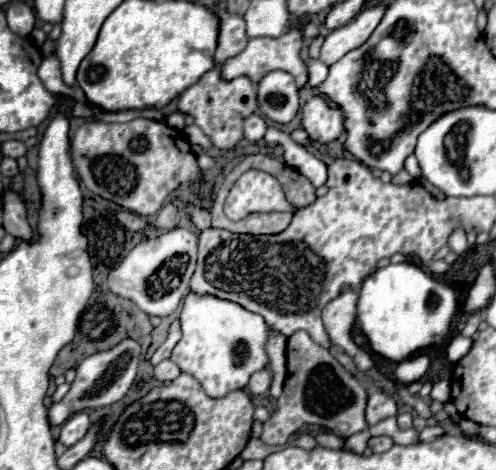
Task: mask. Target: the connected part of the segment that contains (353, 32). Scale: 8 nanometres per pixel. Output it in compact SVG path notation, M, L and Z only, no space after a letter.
M381 4L373 8L365 8L349 24L329 32L325 38L325 44L321 46L319 60L331 66L337 60L341 60L347 52L363 46L373 34L373 30L377 28L377 24L381 22L383 14L385 14L385 6Z

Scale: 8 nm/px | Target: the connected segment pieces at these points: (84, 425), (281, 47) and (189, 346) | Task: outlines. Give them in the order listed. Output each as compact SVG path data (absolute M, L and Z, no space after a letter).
M79 412L77 416L69 418L69 420L61 426L59 442L61 442L61 444L65 444L67 448L69 448L69 446L73 446L73 444L77 444L77 442L87 434L89 426L91 426L89 416L87 416L85 412Z
M297 28L285 32L279 38L253 38L253 40L247 42L243 52L239 52L237 56L233 56L233 58L223 62L221 78L229 82L229 80L235 80L239 76L247 76L253 84L257 84L267 72L285 70L285 72L289 72L295 78L297 88L303 90L305 84L309 82L309 72L307 72L307 68L305 68L305 64L301 60L301 42L303 42L303 36L301 36L301 32Z
M189 292L183 300L179 318L183 338L175 346L171 360L181 368L181 372L195 376L207 396L225 396L229 390L241 390L247 386L253 372L267 366L267 324L261 316L245 310L243 306L211 294Z

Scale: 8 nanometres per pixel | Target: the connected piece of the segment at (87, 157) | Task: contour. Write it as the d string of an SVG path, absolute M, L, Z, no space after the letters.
M147 118L125 124L101 120L81 124L71 140L71 156L87 190L141 216L159 212L179 184L193 182L201 172L187 138L175 128Z

